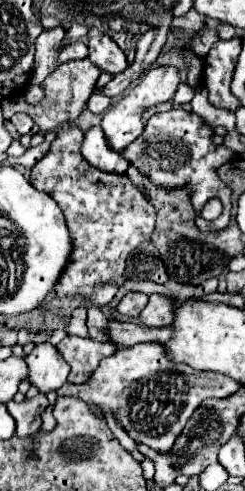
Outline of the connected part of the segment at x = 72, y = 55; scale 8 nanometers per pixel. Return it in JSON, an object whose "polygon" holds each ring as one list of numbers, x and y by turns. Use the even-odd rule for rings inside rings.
{"polygon":[[70,42,58,56,60,62,70,62,70,60,82,60,88,58,88,46,84,42]]}

